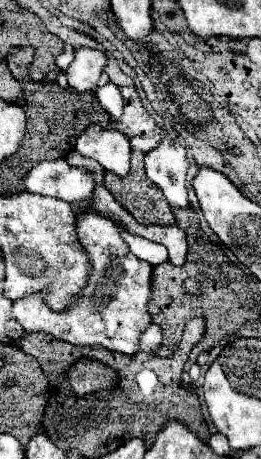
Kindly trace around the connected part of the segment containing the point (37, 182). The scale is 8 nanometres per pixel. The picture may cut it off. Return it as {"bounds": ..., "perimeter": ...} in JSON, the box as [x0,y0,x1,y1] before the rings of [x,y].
{"bounds":[25,158,93,204],"perimeter":[[[63,158],[45,160],[33,166],[25,180],[25,192],[41,194],[75,204],[93,194],[93,178],[89,172],[69,166]]]}

